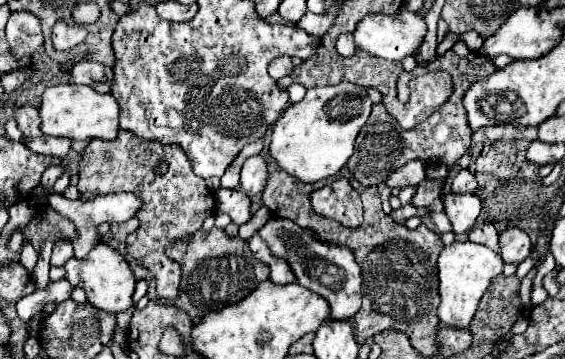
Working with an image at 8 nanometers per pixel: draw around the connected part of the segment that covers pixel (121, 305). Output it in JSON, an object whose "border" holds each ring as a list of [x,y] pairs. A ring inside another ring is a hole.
{"border":[[[97,243],[85,259],[69,259],[65,265],[67,281],[71,285],[79,285],[87,293],[87,301],[107,313],[121,313],[133,307],[133,291],[135,291],[135,277],[129,269],[129,263],[123,259],[123,255],[115,249],[111,249],[105,243]]]}

